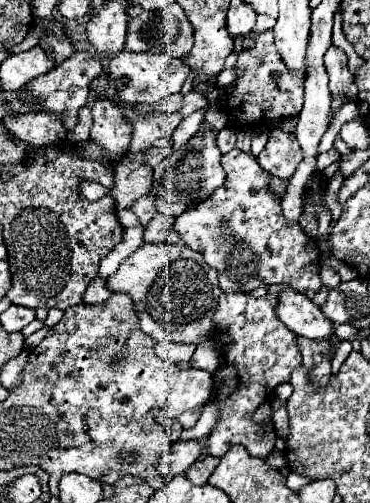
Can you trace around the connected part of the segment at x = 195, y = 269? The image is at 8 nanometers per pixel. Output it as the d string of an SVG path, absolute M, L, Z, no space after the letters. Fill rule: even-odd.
M143 243L131 253L115 275L107 279L111 291L123 291L133 297L139 327L159 341L203 343L215 335L213 313L221 295L217 273L205 265L199 253L181 243Z

